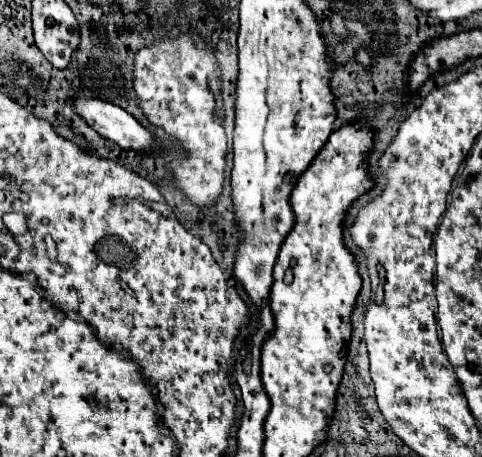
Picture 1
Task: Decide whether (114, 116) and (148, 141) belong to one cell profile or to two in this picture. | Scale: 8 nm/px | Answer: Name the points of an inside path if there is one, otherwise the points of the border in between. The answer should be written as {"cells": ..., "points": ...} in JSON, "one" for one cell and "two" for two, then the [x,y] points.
{"cells":"one","points":[[129,125]]}

